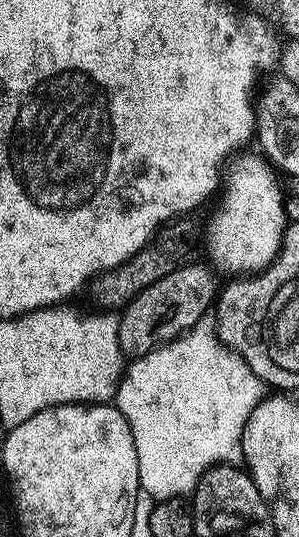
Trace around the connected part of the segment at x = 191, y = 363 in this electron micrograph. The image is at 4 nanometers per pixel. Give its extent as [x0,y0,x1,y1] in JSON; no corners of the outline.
[115,324,263,500]

